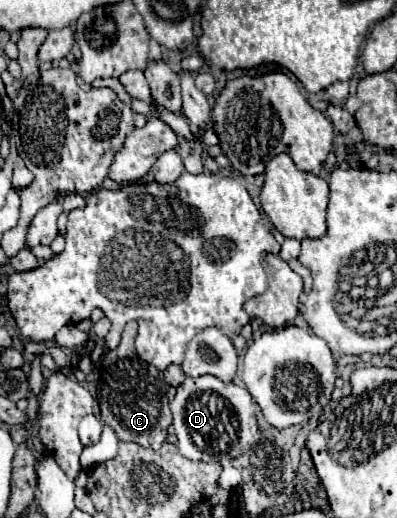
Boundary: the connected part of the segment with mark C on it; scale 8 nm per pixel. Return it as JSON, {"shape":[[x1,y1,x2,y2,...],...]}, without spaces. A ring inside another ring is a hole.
{"shape":[[128,322,122,332,122,342,116,350,104,354,102,374,98,382,98,402,100,402,100,418,108,424,120,440,136,442,140,446,150,446,158,450,166,440,166,428,172,424,172,412,168,408,168,384,160,370,140,360,134,348,136,340,136,322]]}

